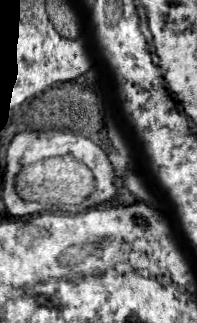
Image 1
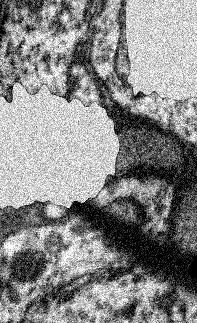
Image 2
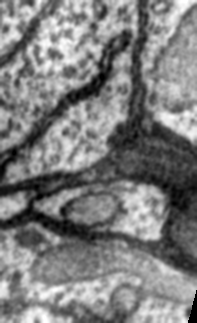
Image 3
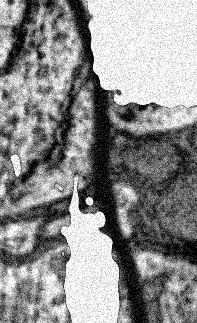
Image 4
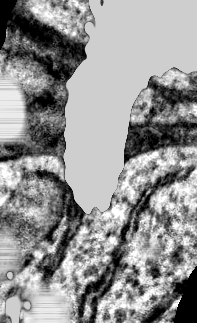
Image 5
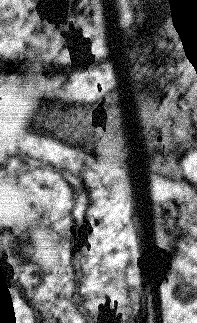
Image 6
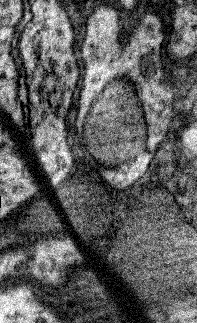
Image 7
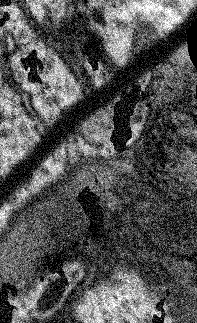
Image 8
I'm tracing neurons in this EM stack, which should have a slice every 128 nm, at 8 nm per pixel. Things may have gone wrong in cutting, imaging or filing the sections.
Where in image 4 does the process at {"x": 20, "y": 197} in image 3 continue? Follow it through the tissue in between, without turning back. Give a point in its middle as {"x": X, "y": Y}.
{"x": 25, "y": 231}

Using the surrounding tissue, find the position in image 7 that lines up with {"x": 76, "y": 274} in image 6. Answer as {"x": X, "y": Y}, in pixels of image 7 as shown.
{"x": 25, "y": 67}

